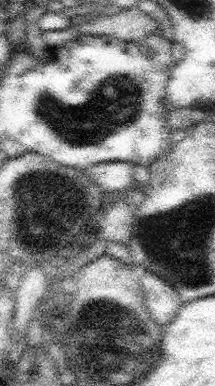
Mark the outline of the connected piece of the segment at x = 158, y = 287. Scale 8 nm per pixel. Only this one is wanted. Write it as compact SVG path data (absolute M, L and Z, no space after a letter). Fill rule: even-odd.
M151 270L140 272L142 290L145 296L145 306L155 322L165 328L173 322L184 306L181 296L177 294L175 286L165 278L151 274Z

